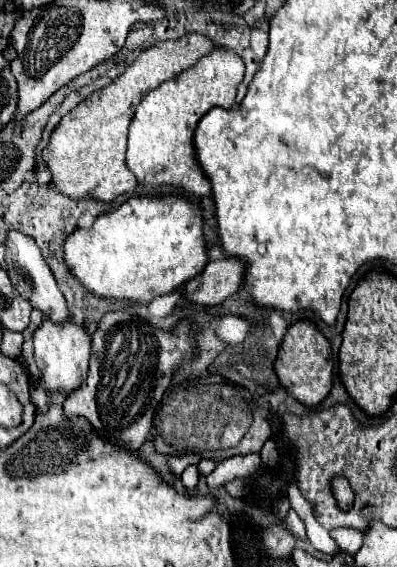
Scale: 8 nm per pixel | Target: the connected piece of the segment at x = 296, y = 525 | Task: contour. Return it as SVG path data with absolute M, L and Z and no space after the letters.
M289 510L289 514L285 516L285 522L287 522L289 530L291 530L291 532L293 532L297 538L301 538L301 540L307 540L307 536L305 536L305 526L303 526L301 518L297 518L297 514L295 514L293 510Z

